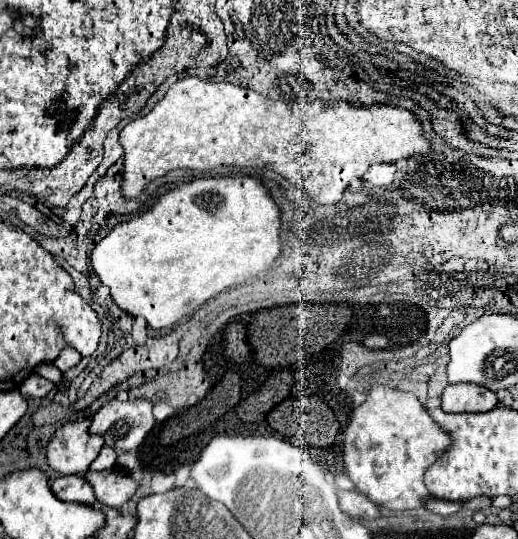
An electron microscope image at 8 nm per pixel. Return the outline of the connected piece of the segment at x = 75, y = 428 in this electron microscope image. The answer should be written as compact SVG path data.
M91 419L65 423L47 445L47 463L61 475L75 475L89 469L103 447L103 437L89 435Z

